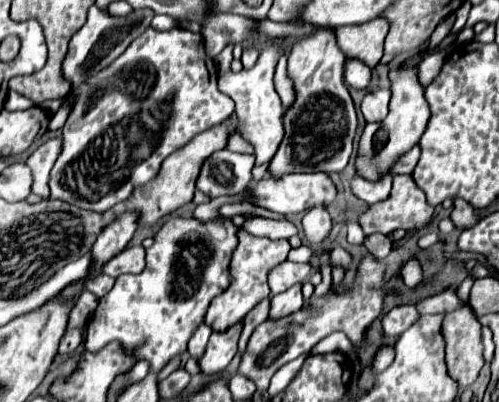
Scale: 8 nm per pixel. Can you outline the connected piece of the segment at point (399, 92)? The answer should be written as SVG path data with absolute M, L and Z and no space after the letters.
M415 67L407 71L393 69L389 73L389 79L391 79L389 115L379 123L367 123L367 127L363 129L361 141L359 141L357 157L355 157L355 173L373 183L379 181L383 175L389 175L389 167L393 167L393 163L397 163L397 159L405 155L405 151L409 151L411 147L419 143L421 135L425 133L427 119L431 115L425 95L423 95L425 89L417 81Z

